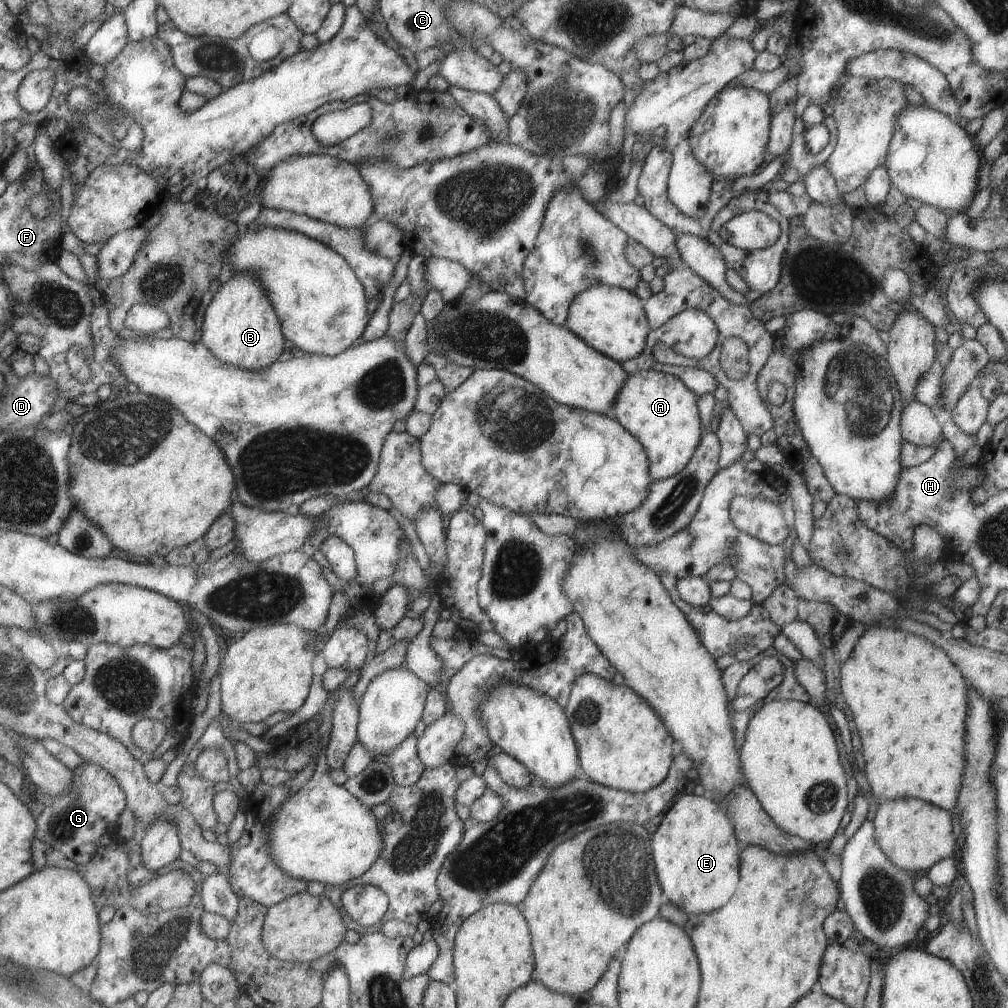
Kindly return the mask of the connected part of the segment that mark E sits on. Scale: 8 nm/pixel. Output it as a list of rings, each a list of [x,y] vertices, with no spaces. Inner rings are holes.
[[[685,794],[671,804],[671,808],[665,812],[657,829],[650,836],[650,858],[653,859],[661,890],[671,904],[684,910],[687,915],[711,912],[711,910],[723,906],[729,900],[733,888],[737,886],[740,852],[737,849],[734,828],[726,813],[723,805],[709,796]]]

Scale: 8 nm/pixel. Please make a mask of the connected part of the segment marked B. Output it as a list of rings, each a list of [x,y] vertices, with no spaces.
[[[234,273],[223,286],[219,286],[205,307],[200,331],[200,341],[217,360],[243,370],[267,368],[284,351],[285,337],[273,307],[260,284],[248,273]]]

